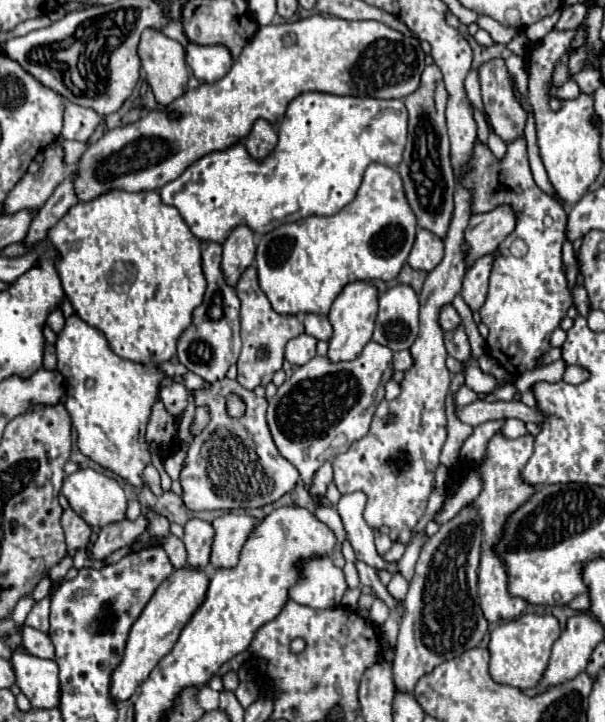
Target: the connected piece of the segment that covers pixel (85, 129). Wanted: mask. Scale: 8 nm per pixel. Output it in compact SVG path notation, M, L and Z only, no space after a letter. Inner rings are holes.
M67 101L65 111L63 111L61 137L73 139L73 141L87 141L93 135L93 131L97 129L99 121L101 121L101 117L93 109Z

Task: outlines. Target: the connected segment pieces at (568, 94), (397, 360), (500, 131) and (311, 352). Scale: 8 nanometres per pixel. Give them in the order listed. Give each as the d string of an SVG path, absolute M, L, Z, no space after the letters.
M573 80L568 81L560 88L551 86L549 88L549 94L551 96L561 97L561 99L575 99L580 94L580 88L577 83Z
M401 351L401 353L393 355L393 369L405 371L405 369L409 369L409 365L413 365L413 361L409 361L409 351Z
M491 59L479 67L479 83L485 113L495 129L495 133L505 141L513 141L523 135L525 109L515 97L515 89L509 81L509 71L503 59Z
M303 333L303 335L299 335L299 337L295 337L295 339L291 339L287 343L285 359L291 365L301 367L301 365L305 365L307 361L311 361L317 355L315 349L317 349L317 339L311 337L311 335L307 335L307 333Z

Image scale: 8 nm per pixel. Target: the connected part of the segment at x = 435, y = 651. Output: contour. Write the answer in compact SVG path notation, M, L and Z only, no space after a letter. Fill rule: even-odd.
M469 503L453 519L443 523L423 545L403 603L405 611L399 619L399 637L393 661L393 677L399 689L413 691L421 673L429 673L429 669L437 667L441 661L477 647L485 637L487 619L477 597L477 571L483 541L481 517L473 503Z

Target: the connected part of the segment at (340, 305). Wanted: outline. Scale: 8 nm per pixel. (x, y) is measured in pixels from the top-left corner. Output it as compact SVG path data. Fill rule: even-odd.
M353 281L343 287L343 291L337 295L329 311L329 321L335 331L333 339L329 341L329 355L327 355L331 361L335 363L351 361L371 341L377 319L377 307L379 307L377 301L379 301L379 291L371 281Z

